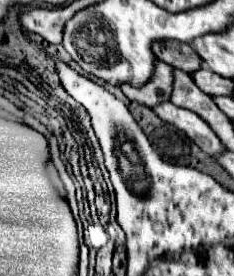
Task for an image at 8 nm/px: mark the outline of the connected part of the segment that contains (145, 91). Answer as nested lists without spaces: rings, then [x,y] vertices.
[[[156,61],[154,63],[154,73],[150,77],[148,83],[144,83],[142,87],[132,87],[128,83],[122,83],[120,89],[124,91],[124,95],[132,101],[138,101],[142,105],[154,107],[158,103],[164,103],[170,99],[170,87],[172,87],[172,67]]]

